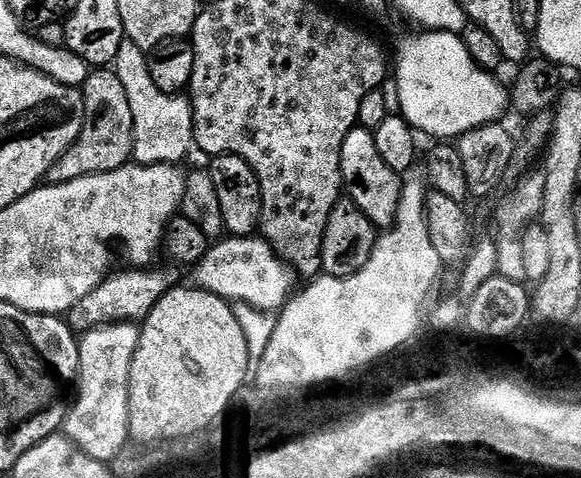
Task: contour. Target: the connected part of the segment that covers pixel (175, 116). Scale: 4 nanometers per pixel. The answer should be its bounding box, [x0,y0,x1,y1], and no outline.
[116,43,194,167]

